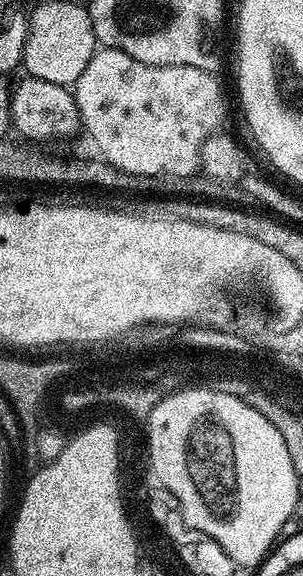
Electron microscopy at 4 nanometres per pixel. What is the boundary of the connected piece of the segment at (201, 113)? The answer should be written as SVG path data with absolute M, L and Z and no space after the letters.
M101 47L91 55L91 63L87 63L83 75L79 75L77 84L72 86L71 92L75 103L79 107L81 129L84 132L89 132L89 137L93 140L94 147L101 152L98 153L100 160L119 167L119 171L127 171L131 175L139 175L140 177L191 177L201 168L201 148L203 143L210 135L218 132L224 126L221 124L225 121L225 93L221 90L220 83L213 76L214 74L210 70L200 69L199 67L148 65L139 59L131 59L131 55L127 55L127 51Z

